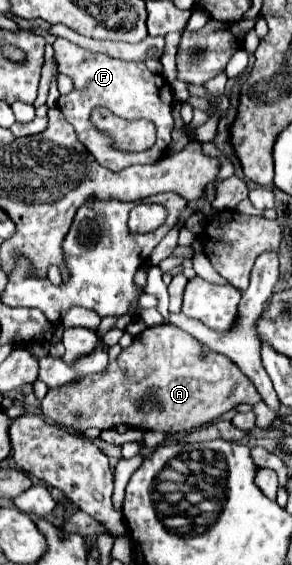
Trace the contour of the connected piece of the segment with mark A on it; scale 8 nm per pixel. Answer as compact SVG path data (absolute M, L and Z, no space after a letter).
M163 323L157 327L147 327L141 335L133 339L129 347L121 351L121 355L109 363L109 369L101 371L101 375L87 375L81 383L67 383L65 387L49 389L41 401L41 411L51 421L63 427L71 427L75 431L83 431L87 427L97 429L113 429L121 423L143 429L143 431L161 431L165 435L177 433L191 433L197 427L221 417L223 413L235 409L241 403L251 403L256 414L256 426L259 428L271 427L276 415L262 402L257 395L257 389L249 381L241 369L221 353L203 353L203 345L191 337L189 333L181 331L171 323Z

